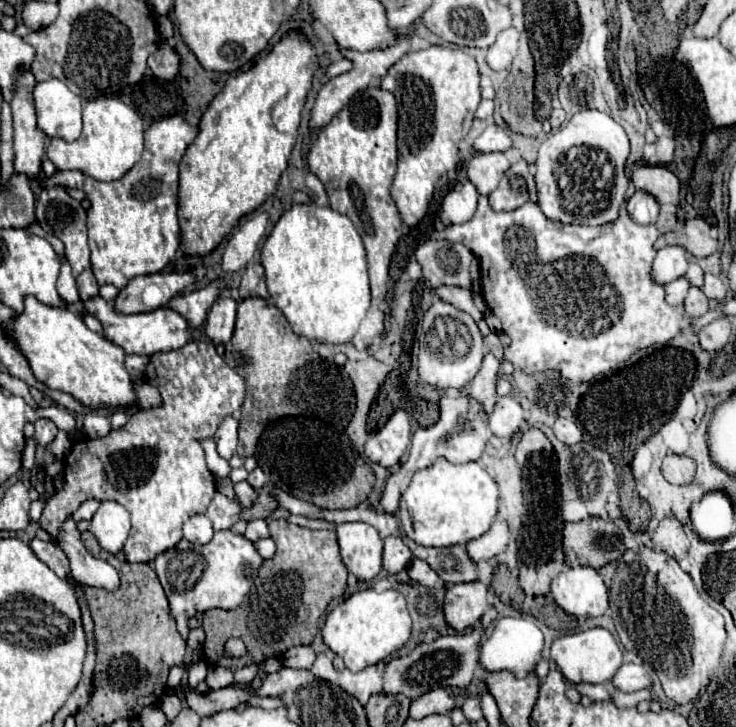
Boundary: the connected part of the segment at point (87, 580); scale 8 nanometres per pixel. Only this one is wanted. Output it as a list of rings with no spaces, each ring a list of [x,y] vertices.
[[[67,517],[65,523],[59,529],[59,545],[65,551],[75,581],[81,581],[91,587],[103,587],[103,589],[119,589],[119,573],[101,559],[95,559],[89,555],[89,551],[83,547],[81,533],[75,527],[73,517]]]

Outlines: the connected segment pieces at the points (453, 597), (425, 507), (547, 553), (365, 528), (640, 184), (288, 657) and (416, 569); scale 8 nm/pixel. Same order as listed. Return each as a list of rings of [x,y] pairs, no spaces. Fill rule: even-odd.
[[[481,581],[451,585],[447,589],[443,605],[447,623],[457,631],[475,625],[489,605],[487,591],[489,589]]]
[[[439,459],[413,475],[401,497],[399,521],[405,535],[417,545],[449,547],[467,543],[489,531],[497,515],[497,495],[499,489],[495,481],[477,463],[455,465],[447,459]]]
[[[529,429],[523,433],[517,447],[517,463],[527,469],[527,497],[529,515],[519,535],[519,583],[527,595],[547,595],[553,575],[565,569],[565,555],[561,545],[561,491],[557,479],[557,455],[551,441],[541,429]]]
[[[343,523],[337,527],[341,557],[349,573],[359,581],[371,581],[381,571],[383,541],[367,523]]]
[[[641,165],[637,167],[637,171],[633,171],[631,181],[637,189],[651,193],[661,205],[663,203],[679,204],[681,183],[667,167]]]
[[[299,645],[299,647],[291,647],[285,655],[283,655],[283,665],[285,667],[293,667],[293,669],[309,669],[315,661],[315,651],[311,647]]]
[[[413,559],[407,571],[409,571],[409,577],[413,581],[417,581],[417,583],[421,583],[425,587],[433,587],[435,581],[439,579],[439,575],[425,561],[421,561],[421,559]]]

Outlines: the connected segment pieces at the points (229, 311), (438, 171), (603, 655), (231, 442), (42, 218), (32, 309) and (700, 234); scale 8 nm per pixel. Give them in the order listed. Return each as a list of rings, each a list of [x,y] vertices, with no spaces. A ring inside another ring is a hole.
[[[219,297],[207,313],[205,333],[213,343],[227,343],[233,335],[235,327],[235,309],[237,301],[231,297]]]
[[[431,45],[423,51],[409,51],[405,53],[383,77],[381,89],[387,89],[395,95],[399,105],[399,163],[397,163],[397,175],[391,185],[391,197],[399,209],[399,215],[405,225],[413,227],[417,225],[429,207],[429,201],[433,199],[435,183],[437,179],[447,173],[449,169],[455,169],[459,157],[459,141],[467,135],[471,121],[475,117],[475,109],[481,101],[481,89],[479,89],[479,69],[471,55],[463,53],[461,49],[449,49]]]
[[[595,627],[583,633],[559,637],[551,647],[551,659],[557,663],[565,679],[571,683],[605,683],[611,681],[617,669],[621,667],[623,651],[607,629]]]
[[[235,417],[223,419],[223,423],[219,425],[215,433],[215,441],[217,441],[217,451],[223,459],[231,459],[231,455],[235,455],[235,447],[237,447],[237,419]]]
[[[51,187],[51,189],[41,191],[35,213],[37,213],[37,221],[43,227],[43,231],[51,231],[55,237],[59,237],[65,243],[65,257],[73,267],[73,277],[77,277],[83,269],[91,265],[89,245],[87,245],[87,227],[85,227],[85,221],[87,221],[85,209],[81,207],[79,201],[69,197],[63,187]]]
[[[27,297],[25,311],[9,321],[7,329],[17,341],[21,353],[29,359],[35,379],[45,383],[49,389],[69,393],[91,409],[137,405],[135,387],[125,369],[125,351],[103,335],[89,331],[83,319],[69,309],[55,309],[39,303],[35,297]]]
[[[703,219],[689,221],[683,229],[665,233],[665,235],[661,235],[661,237],[655,241],[655,247],[657,247],[657,249],[667,247],[667,245],[679,245],[679,247],[683,247],[689,255],[693,255],[693,257],[697,257],[697,259],[713,255],[713,253],[717,251],[717,247],[719,247],[711,225],[709,225],[707,221],[703,221]]]

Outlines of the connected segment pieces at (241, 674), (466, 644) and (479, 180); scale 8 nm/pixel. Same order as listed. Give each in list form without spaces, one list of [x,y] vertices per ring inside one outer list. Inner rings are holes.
[[[257,665],[243,667],[243,669],[235,671],[235,681],[237,681],[239,685],[249,685],[249,683],[257,677],[257,673],[259,673],[259,667],[257,667]]]
[[[475,629],[469,635],[447,635],[431,643],[417,645],[409,655],[391,659],[383,669],[383,695],[405,695],[417,699],[437,687],[467,687],[479,669],[479,637]]]
[[[477,153],[467,167],[467,175],[481,195],[489,195],[509,167],[511,163],[503,153]]]

